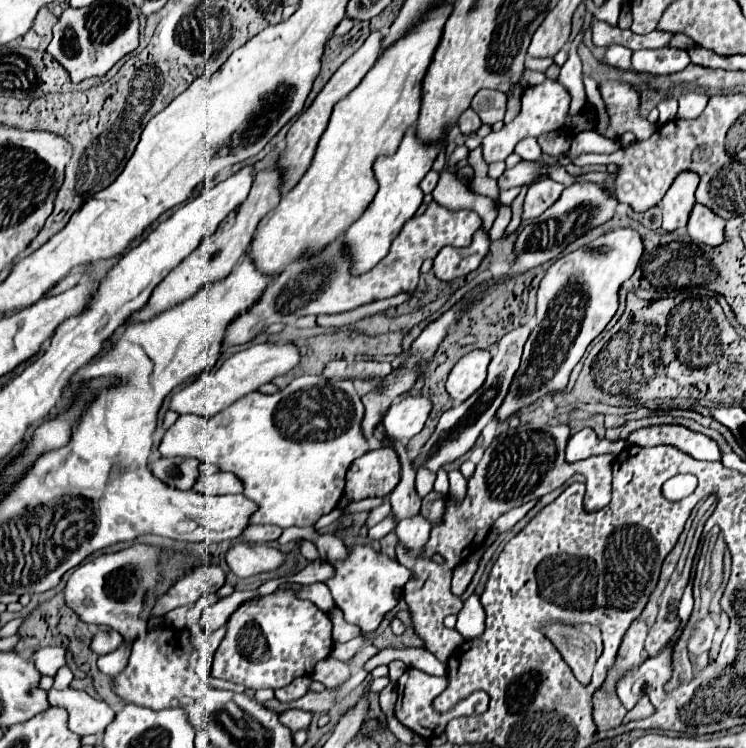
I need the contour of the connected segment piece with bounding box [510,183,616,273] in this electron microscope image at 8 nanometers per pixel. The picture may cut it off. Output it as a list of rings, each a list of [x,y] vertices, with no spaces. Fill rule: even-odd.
[[[574,183],[562,191],[562,197],[548,209],[544,215],[536,219],[536,225],[524,225],[516,241],[516,263],[510,273],[528,271],[532,267],[542,265],[544,261],[556,257],[568,243],[584,235],[588,229],[598,227],[612,219],[616,211],[616,199],[608,195],[602,187],[594,183]]]

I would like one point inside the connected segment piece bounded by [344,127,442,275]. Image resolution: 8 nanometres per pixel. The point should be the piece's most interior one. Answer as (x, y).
(368, 239)

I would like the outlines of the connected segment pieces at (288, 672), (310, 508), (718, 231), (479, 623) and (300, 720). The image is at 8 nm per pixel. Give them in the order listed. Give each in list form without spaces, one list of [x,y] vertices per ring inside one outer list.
[[[292,589],[276,591],[274,595],[258,597],[240,605],[226,623],[226,637],[220,643],[212,675],[242,683],[248,689],[278,689],[292,683],[296,677],[306,677],[316,663],[332,651],[332,621],[314,603],[302,601]]]
[[[302,375],[302,377],[298,377],[298,379],[294,379],[284,391],[278,391],[278,393],[274,393],[274,395],[262,395],[262,393],[258,393],[258,391],[252,391],[252,393],[248,393],[248,397],[244,395],[240,401],[236,401],[234,405],[230,405],[228,409],[222,409],[220,413],[216,413],[214,417],[210,417],[210,419],[204,419],[204,417],[192,417],[192,415],[180,415],[178,417],[178,421],[166,431],[166,435],[164,435],[164,439],[162,439],[162,443],[160,443],[160,447],[158,447],[158,451],[162,453],[162,457],[194,457],[194,459],[198,459],[198,461],[202,461],[202,463],[214,463],[214,465],[218,465],[222,471],[230,471],[230,473],[234,473],[240,481],[242,481],[242,485],[244,485],[244,497],[248,497],[250,501],[254,501],[254,503],[258,503],[258,511],[252,515],[252,523],[268,523],[268,525],[278,525],[278,527],[282,527],[282,529],[288,529],[288,527],[312,527],[322,515],[326,515],[326,513],[330,513],[336,505],[338,505],[338,501],[340,501],[340,497],[344,495],[344,485],[346,485],[346,471],[348,471],[348,467],[358,459],[358,457],[362,457],[364,453],[368,453],[368,439],[364,437],[364,433],[362,433],[362,417],[364,417],[364,405],[362,405],[362,401],[360,401],[360,395],[356,393],[356,389],[354,389],[354,385],[352,385],[352,381],[350,379],[340,379],[340,377],[334,377],[334,379],[326,379],[326,377],[322,377],[322,375]]]
[[[694,205],[688,221],[688,235],[694,243],[718,247],[724,243],[724,225],[726,221],[712,213],[708,207]]]
[[[476,593],[463,604],[462,611],[458,613],[458,623],[454,627],[466,641],[478,637],[484,631],[484,611],[480,605],[480,596]]]
[[[288,709],[280,715],[280,721],[290,729],[290,731],[300,731],[300,729],[308,729],[310,721],[312,721],[312,713],[308,711],[300,711],[300,709]]]

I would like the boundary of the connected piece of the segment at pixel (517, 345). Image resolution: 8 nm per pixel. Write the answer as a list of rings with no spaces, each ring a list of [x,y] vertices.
[[[522,325],[522,327],[506,333],[506,335],[500,339],[500,343],[498,343],[498,347],[496,347],[496,353],[494,353],[494,357],[492,357],[492,361],[490,361],[490,365],[488,365],[488,379],[486,379],[484,385],[482,385],[472,397],[468,397],[464,403],[460,403],[460,405],[448,409],[446,413],[442,413],[436,431],[432,433],[432,437],[428,439],[428,443],[422,447],[420,457],[414,461],[416,467],[426,465],[430,471],[436,473],[442,465],[446,465],[446,463],[462,457],[466,451],[472,449],[472,445],[474,445],[474,441],[478,439],[480,431],[482,431],[484,425],[496,415],[496,411],[500,409],[500,405],[502,405],[502,401],[504,401],[504,397],[506,397],[506,393],[508,393],[508,387],[510,387],[512,379],[514,379],[514,373],[518,371],[520,355],[522,355],[522,349],[524,349],[524,343],[526,343],[530,331],[532,331],[530,325]]]

